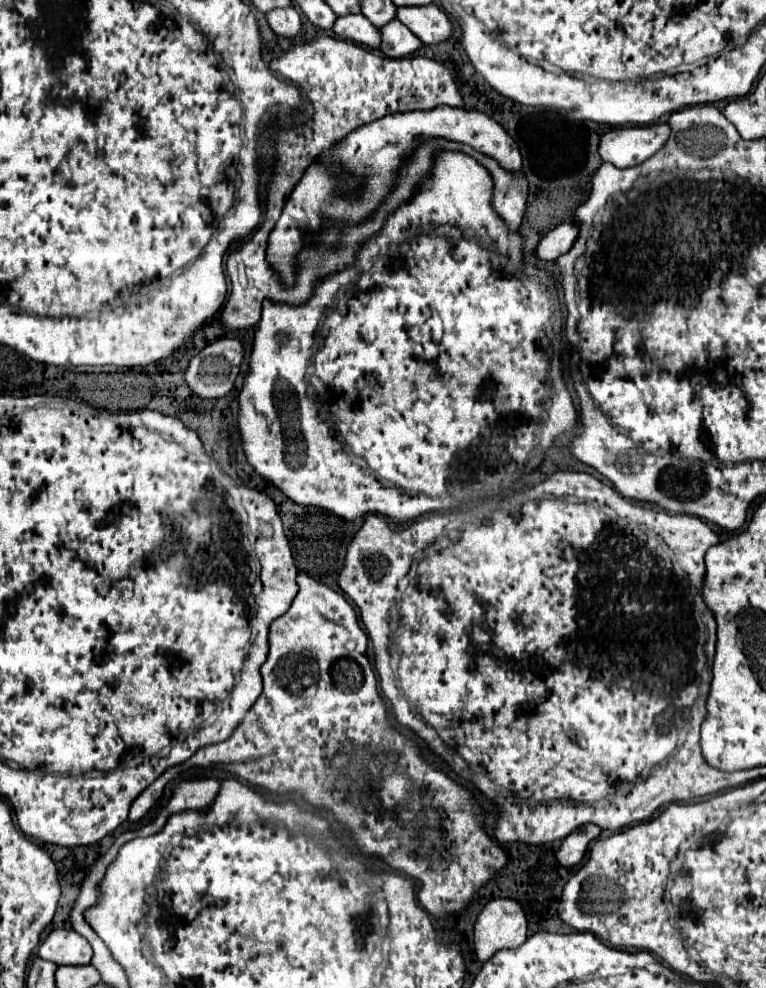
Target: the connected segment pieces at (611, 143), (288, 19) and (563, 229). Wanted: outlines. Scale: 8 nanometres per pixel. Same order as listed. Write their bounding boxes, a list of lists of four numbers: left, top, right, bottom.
[[599,124,671,168],[267,8,301,38],[537,220,579,262]]

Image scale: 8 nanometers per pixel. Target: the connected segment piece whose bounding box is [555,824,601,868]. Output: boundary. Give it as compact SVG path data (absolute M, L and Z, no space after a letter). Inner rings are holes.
M583 824L583 828L577 828L571 836L567 836L561 844L561 848L557 850L557 862L561 866L577 866L581 860L583 860L583 854L587 852L589 844L593 840L597 840L599 836L599 828L595 824Z

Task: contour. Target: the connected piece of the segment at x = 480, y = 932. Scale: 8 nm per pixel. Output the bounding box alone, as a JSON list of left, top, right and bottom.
[475,898,527,962]

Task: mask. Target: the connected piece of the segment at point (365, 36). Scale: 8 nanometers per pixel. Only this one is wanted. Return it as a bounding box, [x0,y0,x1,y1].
[333,14,381,48]

